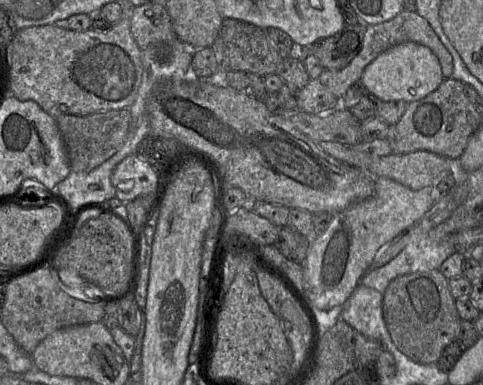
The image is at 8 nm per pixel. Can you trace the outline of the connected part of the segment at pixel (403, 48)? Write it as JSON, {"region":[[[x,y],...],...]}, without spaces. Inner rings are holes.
{"region":[[[412,41],[399,43],[380,53],[365,67],[360,78],[365,92],[374,95],[379,101],[406,103],[426,97],[444,80],[440,62],[433,51],[427,46]]]}

